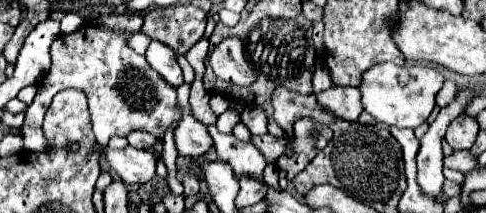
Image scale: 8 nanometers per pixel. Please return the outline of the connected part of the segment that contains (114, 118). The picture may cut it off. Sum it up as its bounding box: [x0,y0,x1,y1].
[20,26,182,152]

